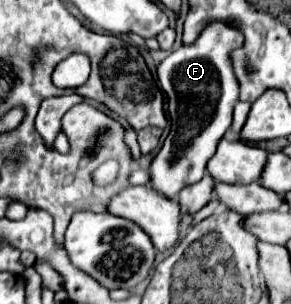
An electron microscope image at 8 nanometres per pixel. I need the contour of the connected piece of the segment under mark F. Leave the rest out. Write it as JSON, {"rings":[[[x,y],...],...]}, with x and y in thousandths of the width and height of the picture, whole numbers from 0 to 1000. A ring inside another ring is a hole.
{"rings":[[[739,66],[698,92],[663,145],[622,151],[546,211],[540,263],[574,309],[588,401],[560,487],[519,533],[519,618],[553,645],[608,658],[622,618],[684,599],[753,461],[794,421],[801,349],[821,329],[821,276],[794,224],[787,171],[828,145],[835,112],[821,99]]]}

